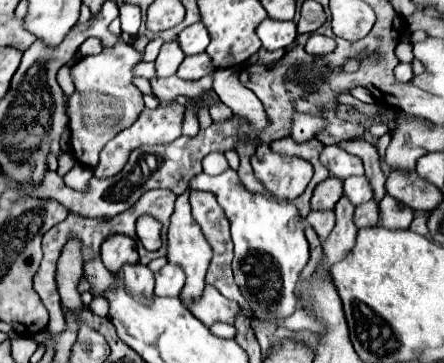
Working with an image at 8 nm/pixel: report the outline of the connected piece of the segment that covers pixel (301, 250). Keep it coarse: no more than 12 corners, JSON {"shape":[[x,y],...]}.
{"shape":[[237,172],[197,174],[231,222],[235,282],[255,318],[289,318],[309,244],[297,208]]}

